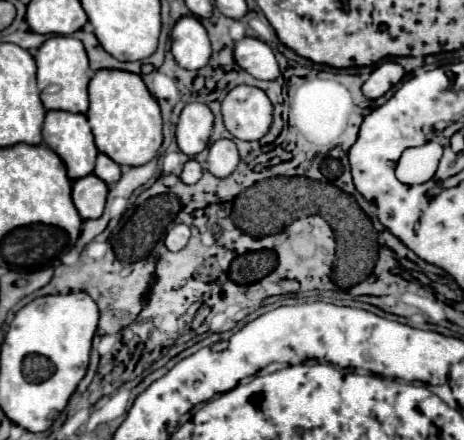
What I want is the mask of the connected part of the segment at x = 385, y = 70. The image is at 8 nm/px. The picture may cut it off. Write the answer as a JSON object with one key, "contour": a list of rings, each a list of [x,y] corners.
{"contour":[[[384,62],[364,82],[362,92],[364,92],[364,96],[368,100],[376,100],[376,98],[384,96],[394,84],[398,84],[402,76],[404,76],[404,68],[400,64],[396,64],[396,62]]]}

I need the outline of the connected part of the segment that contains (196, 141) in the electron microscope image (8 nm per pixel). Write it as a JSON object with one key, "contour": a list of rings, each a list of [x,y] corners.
{"contour":[[[192,102],[184,106],[176,126],[176,140],[186,156],[196,156],[208,146],[212,122],[214,114],[206,104]]]}

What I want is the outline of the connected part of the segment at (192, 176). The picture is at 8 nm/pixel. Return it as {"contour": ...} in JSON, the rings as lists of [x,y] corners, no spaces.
{"contour":[[[188,160],[184,164],[184,170],[180,174],[180,180],[184,184],[196,184],[200,178],[202,178],[202,164],[198,164],[196,160]]]}

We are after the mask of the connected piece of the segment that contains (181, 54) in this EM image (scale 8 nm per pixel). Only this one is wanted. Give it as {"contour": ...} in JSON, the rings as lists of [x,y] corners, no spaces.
{"contour":[[[182,16],[172,28],[172,54],[186,70],[198,70],[210,60],[208,32],[194,16]]]}

